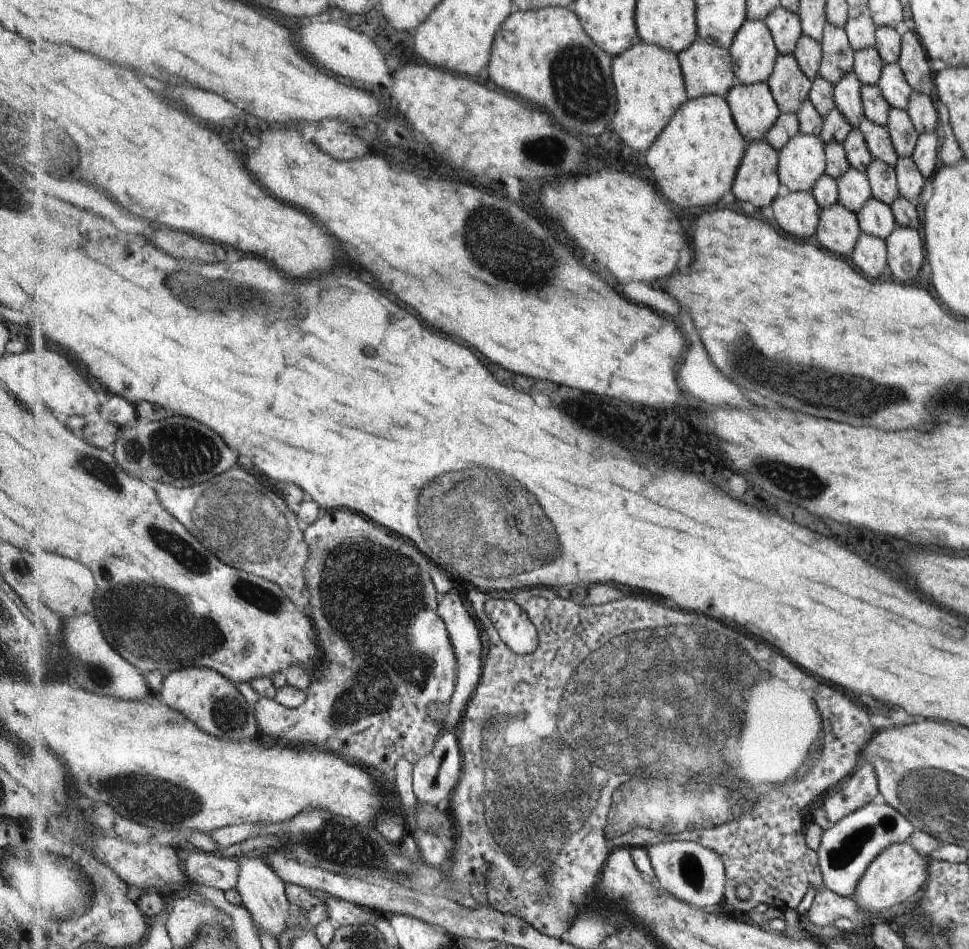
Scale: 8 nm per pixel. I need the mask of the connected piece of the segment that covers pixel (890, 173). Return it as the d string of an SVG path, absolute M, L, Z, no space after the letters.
M874 159L867 170L869 182L872 186L872 196L877 200L890 205L900 196L896 187L895 168L884 161Z

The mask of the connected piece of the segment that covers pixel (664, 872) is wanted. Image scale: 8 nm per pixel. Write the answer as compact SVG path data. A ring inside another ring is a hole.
M675 838L656 839L645 845L655 872L655 881L660 887L693 907L715 908L715 904L724 905L728 876L723 857L716 850L697 841Z

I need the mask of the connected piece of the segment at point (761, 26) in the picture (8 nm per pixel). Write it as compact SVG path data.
M747 19L730 48L732 69L743 85L767 83L780 52L771 29L765 21Z

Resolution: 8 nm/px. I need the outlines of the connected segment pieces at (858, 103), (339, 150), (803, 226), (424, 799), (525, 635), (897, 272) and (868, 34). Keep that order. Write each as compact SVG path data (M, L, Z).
M853 70L843 77L835 91L837 108L855 129L860 128L861 121L866 117L864 101L862 100L863 87L860 77Z
M336 119L321 120L321 123L321 127L315 132L313 141L327 154L335 158L343 158L343 160L355 160L355 158L363 158L369 152L361 138L355 140L355 136L339 134L336 131L338 125Z
M812 191L784 192L774 200L772 210L783 232L801 240L816 236L822 208Z
M443 729L429 754L414 764L414 791L418 796L419 804L431 803L441 810L449 809L451 796L459 784L462 773L463 761L459 740L453 731Z
M490 598L485 610L509 648L520 655L537 652L540 644L538 628L516 600Z
M896 225L886 240L888 273L897 282L911 282L923 262L921 238L915 230Z
M869 6L850 7L845 30L848 32L854 49L860 51L875 47L877 44L877 27Z

